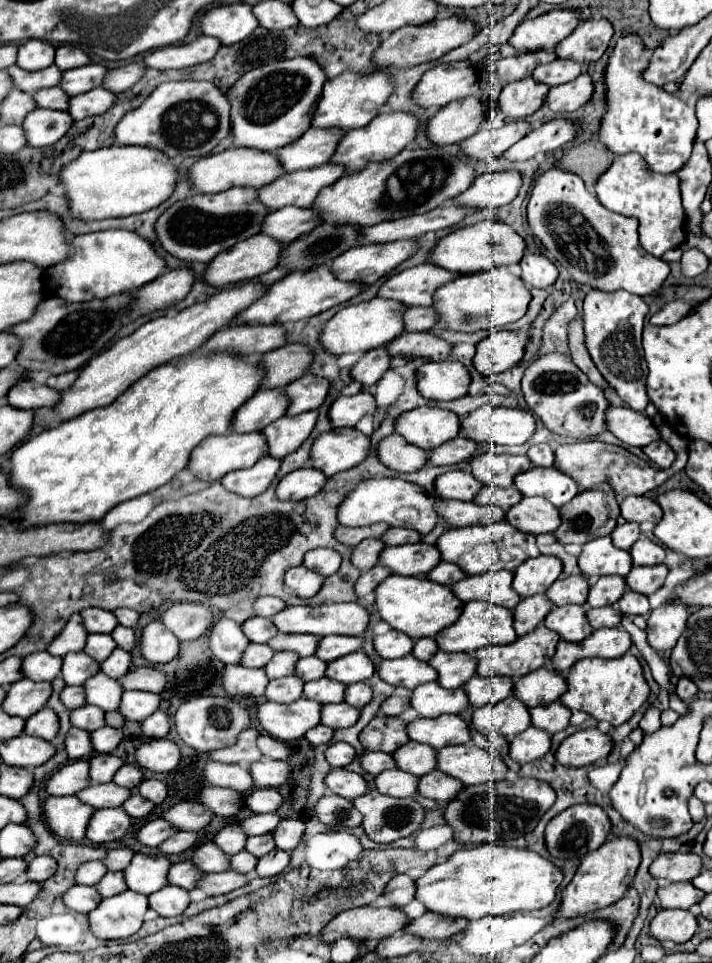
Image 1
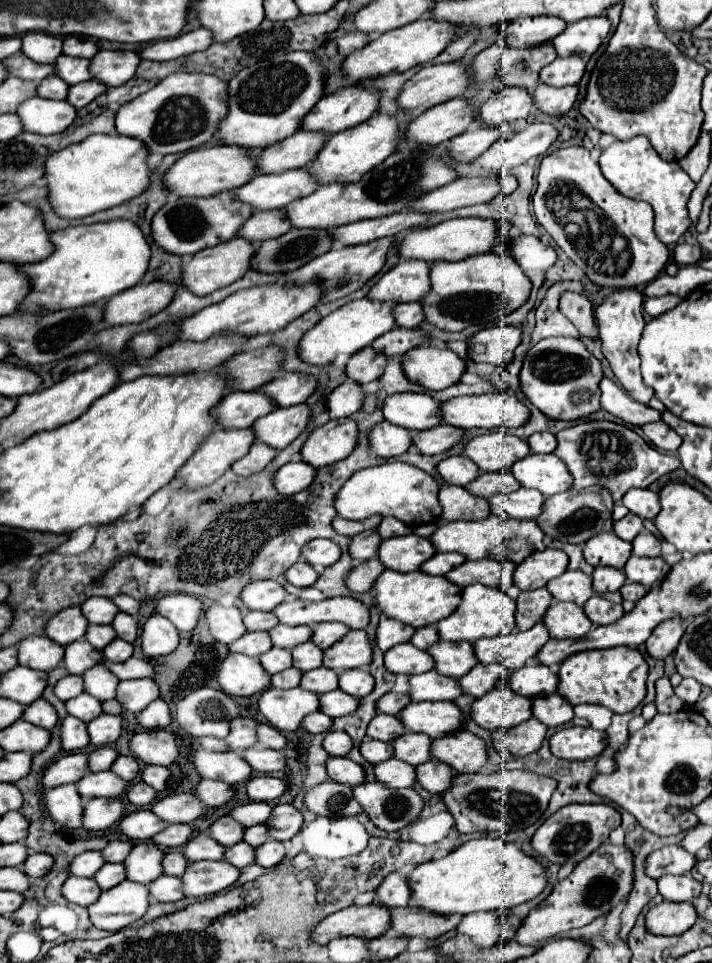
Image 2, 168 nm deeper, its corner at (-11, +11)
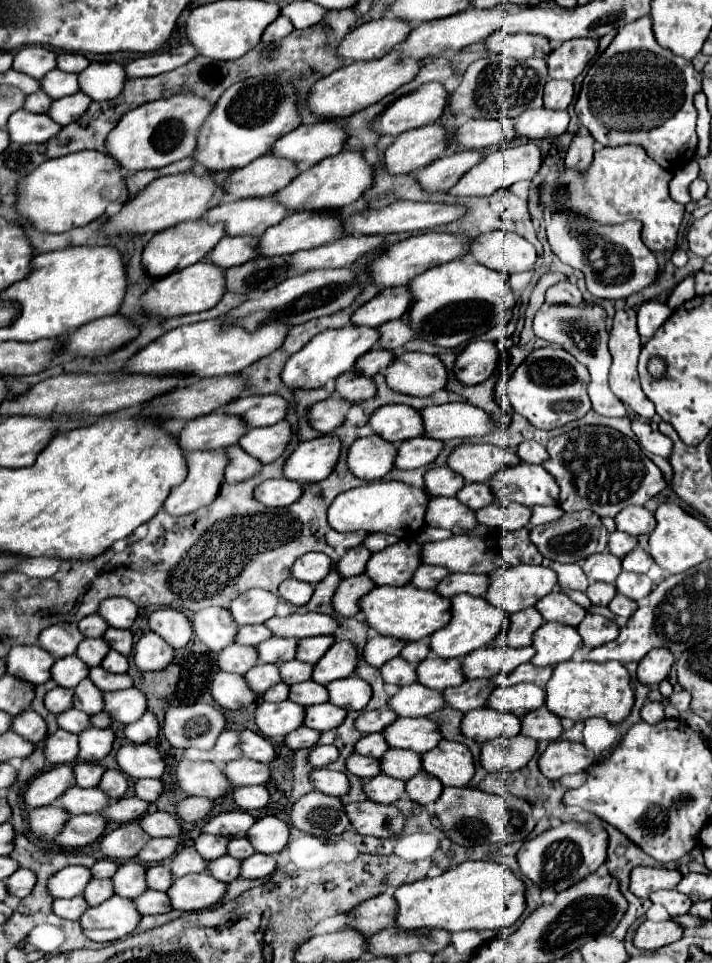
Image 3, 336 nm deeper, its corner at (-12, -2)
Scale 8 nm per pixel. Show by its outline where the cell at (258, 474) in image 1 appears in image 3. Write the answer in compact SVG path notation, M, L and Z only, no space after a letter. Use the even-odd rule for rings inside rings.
M239 445L225 447L223 451L229 459L227 469L225 469L225 481L227 483L239 483L239 481L245 481L245 479L253 477L255 473L259 473L261 463L257 459L249 457L247 453L243 453L243 449Z

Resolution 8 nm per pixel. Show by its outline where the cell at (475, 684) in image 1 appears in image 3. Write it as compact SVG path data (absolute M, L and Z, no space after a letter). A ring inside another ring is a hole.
M471 679L471 681L461 683L459 687L445 689L441 695L445 699L445 705L449 705L451 709L471 711L477 707L485 707L487 699L495 687L497 685L493 679Z

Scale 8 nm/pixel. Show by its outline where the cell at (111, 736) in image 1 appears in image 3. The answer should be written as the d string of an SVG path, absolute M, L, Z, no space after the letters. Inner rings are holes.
M89 727L85 733L79 735L79 761L99 761L103 759L113 747L113 731L111 729L97 729Z

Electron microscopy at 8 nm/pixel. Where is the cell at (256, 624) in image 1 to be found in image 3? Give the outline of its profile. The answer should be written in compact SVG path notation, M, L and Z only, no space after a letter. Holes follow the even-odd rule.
M243 625L243 627L239 627L239 631L237 631L235 643L257 647L261 641L269 639L271 635L273 635L273 633L271 633L265 625Z

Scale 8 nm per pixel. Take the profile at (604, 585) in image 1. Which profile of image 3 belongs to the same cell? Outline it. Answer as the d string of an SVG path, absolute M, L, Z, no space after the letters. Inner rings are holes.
M591 581L585 595L593 605L609 605L609 601L615 597L615 587L613 585L603 585L599 581Z

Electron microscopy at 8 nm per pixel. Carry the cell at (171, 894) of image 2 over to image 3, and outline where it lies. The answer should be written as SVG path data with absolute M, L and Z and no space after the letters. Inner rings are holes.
M147 889L145 893L141 893L141 897L133 899L137 911L141 915L157 915L157 913L167 913L171 911L171 905L169 905L169 897L161 891L151 891Z

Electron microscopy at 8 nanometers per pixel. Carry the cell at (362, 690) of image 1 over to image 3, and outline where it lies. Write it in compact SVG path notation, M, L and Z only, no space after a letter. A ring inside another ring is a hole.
M357 675L327 683L327 691L329 691L329 703L343 707L347 711L361 711L371 699L369 683Z

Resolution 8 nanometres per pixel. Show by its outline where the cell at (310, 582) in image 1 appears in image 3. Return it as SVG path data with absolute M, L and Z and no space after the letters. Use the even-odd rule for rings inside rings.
M291 577L279 585L279 595L293 605L305 605L305 603L309 603L309 599L313 595L313 585L301 583L301 581Z

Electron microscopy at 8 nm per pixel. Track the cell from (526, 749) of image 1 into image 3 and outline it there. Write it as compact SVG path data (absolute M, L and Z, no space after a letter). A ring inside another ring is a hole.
M525 735L515 737L497 737L481 745L479 763L485 767L487 773L499 771L517 771L523 769L529 759L535 755L537 741Z

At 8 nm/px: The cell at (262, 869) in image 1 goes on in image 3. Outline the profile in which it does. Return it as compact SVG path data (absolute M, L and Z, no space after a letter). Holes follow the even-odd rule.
M255 853L253 857L247 857L245 861L241 861L241 877L245 879L261 879L271 875L275 869L275 857L271 855L261 855Z

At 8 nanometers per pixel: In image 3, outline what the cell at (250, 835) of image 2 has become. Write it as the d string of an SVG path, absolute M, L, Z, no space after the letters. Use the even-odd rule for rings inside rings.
M231 839L227 845L227 853L235 859L245 859L245 857L253 855L255 851L247 839Z

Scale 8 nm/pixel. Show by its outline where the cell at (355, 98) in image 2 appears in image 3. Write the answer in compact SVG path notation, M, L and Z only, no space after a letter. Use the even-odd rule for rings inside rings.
M319 121L313 125L301 125L273 143L269 155L289 159L297 167L305 169L323 161L325 157L341 153L347 141L345 129L335 121Z

